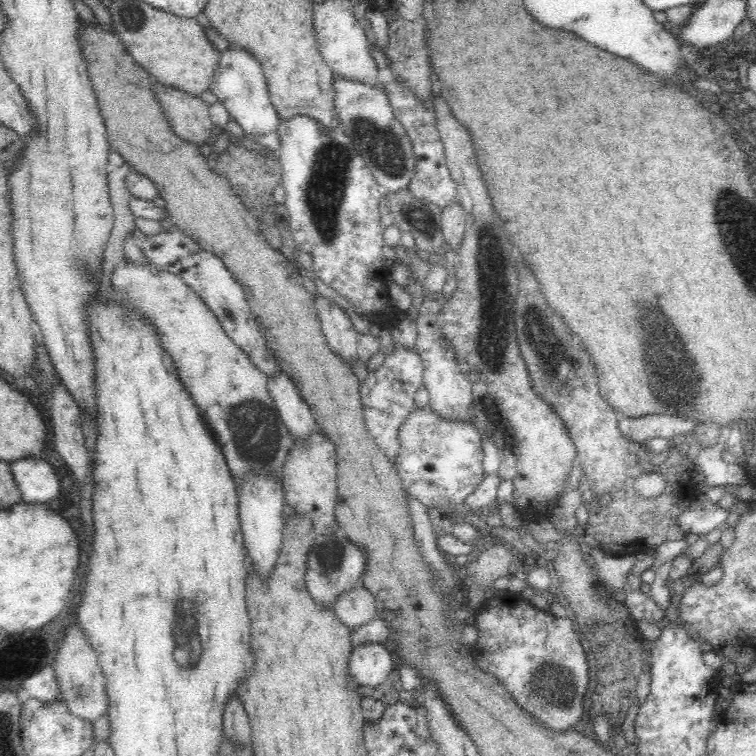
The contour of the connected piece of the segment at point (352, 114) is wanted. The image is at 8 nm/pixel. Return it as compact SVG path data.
M338 76L332 80L335 92L336 118L346 136L354 142L358 154L365 160L382 190L388 193L408 187L414 178L416 156L412 152L412 141L406 134L402 123L394 116L394 109L384 89L356 80Z

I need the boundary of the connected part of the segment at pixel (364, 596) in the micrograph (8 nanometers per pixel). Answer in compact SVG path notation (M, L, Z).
M358 582L349 591L344 591L333 602L336 616L350 630L376 618L375 596Z

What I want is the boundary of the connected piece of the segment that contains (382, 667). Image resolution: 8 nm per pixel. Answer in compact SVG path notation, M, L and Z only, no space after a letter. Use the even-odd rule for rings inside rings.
M366 642L351 650L349 672L358 686L377 687L392 668L391 649L387 643Z

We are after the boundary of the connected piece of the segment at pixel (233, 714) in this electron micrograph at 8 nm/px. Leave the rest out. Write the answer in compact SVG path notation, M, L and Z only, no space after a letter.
M234 693L225 704L223 712L223 732L236 745L247 745L251 742L251 724L244 710L242 701Z

